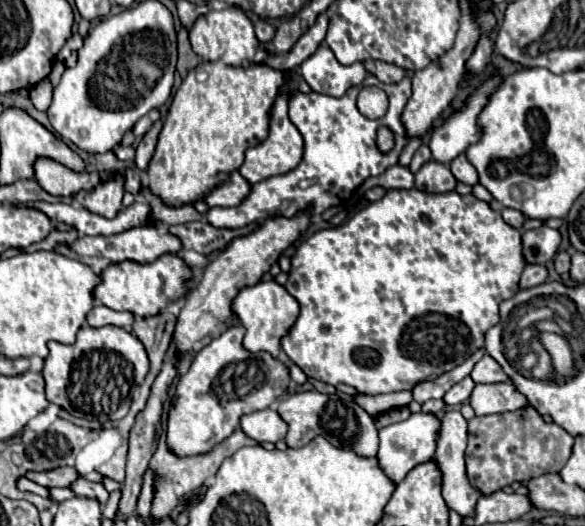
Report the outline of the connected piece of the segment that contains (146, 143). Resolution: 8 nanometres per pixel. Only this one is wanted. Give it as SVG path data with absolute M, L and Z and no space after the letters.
M163 117L145 133L145 137L141 139L139 147L137 147L137 157L135 157L135 165L139 169L147 169L149 165L149 159L153 157L153 151L155 151L155 145L157 145L157 135L163 127Z

